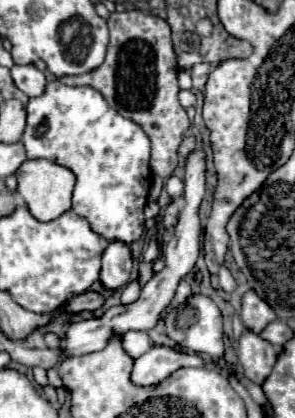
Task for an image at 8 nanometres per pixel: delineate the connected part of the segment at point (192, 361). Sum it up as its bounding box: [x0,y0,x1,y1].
[131,345,203,385]

